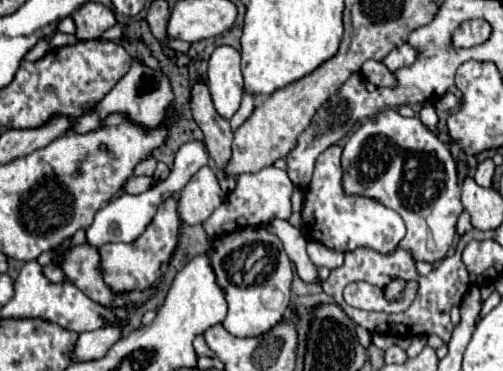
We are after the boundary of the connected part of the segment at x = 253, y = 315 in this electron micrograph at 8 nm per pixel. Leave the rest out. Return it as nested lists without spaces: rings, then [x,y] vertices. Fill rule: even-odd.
[[[248,228],[226,234],[224,238],[214,240],[212,266],[216,280],[226,294],[228,316],[222,326],[238,336],[252,338],[262,336],[282,322],[284,312],[290,304],[290,286],[292,286],[292,262],[284,252],[284,246],[278,236],[266,228]],[[254,252],[266,252],[262,258],[254,260]]]

